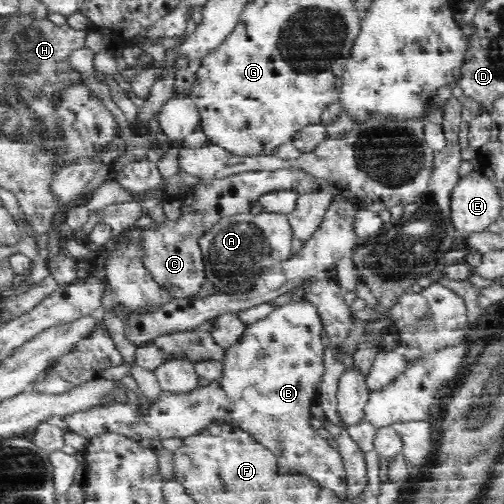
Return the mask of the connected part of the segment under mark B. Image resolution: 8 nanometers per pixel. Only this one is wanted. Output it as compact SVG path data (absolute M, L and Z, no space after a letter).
M305 297L301 298L299 302L290 301L280 308L276 308L273 312L266 316L263 320L255 321L253 324L250 324L245 329L245 334L242 334L242 339L238 344L230 346L226 349L226 361L222 362L224 367L224 374L220 378L220 382L212 382L208 386L198 386L190 394L169 394L168 392L162 392L160 397L156 400L149 402L149 407L146 410L141 409L139 403L135 402L131 397L127 397L125 400L110 403L109 405L104 405L103 407L96 407L87 410L86 412L77 412L68 416L65 416L64 423L68 430L84 436L86 439L91 439L93 436L98 436L104 433L118 433L124 436L133 438L134 440L150 439L160 441L164 438L186 438L189 436L194 436L199 432L202 432L207 426L214 423L231 423L232 426L241 428L246 432L249 432L260 444L266 444L266 448L270 448L276 456L278 456L278 468L281 472L288 473L305 473L306 476L312 476L314 480L318 481L323 488L329 488L337 493L338 496L341 496L341 500L347 500L347 472L344 467L344 462L339 451L334 450L324 438L321 438L316 432L316 429L310 425L309 419L312 414L310 412L310 406L312 400L314 400L316 394L318 394L317 387L321 382L321 377L325 374L324 367L324 358L325 353L324 344L322 342L322 330L323 323L318 313L318 306L314 305L313 301L306 300Z

